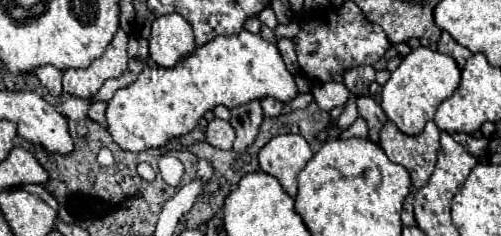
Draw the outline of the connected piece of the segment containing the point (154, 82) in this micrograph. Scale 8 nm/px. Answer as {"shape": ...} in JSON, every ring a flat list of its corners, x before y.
{"shape":[[243,30,197,46,175,68,145,66,133,84,119,88,107,102,107,128,113,142,123,150,141,152,161,148,169,138,189,134,199,118,217,104,235,108,267,96,279,102,293,100,297,96,295,80,287,72,275,44]]}

